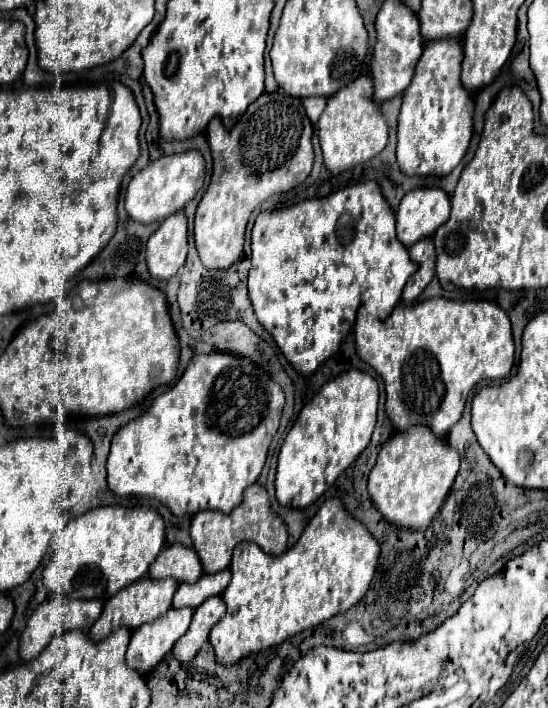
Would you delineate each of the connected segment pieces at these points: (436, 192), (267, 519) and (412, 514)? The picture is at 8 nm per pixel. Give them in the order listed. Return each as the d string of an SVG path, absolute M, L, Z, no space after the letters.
M423 187L409 191L397 209L397 237L405 247L411 247L415 241L433 237L435 229L443 225L449 217L449 195L437 187Z
M251 485L243 493L243 503L233 509L231 513L219 513L219 511L201 511L193 515L191 521L191 541L193 549L199 555L203 563L205 573L217 573L229 567L233 547L241 541L251 541L259 545L269 555L279 555L287 547L287 527L285 523L273 513L269 495L263 485Z
M415 427L411 431L393 433L381 447L379 457L369 473L369 495L381 515L407 529L427 529L441 509L447 493L459 471L459 453L445 441L431 433L431 429Z

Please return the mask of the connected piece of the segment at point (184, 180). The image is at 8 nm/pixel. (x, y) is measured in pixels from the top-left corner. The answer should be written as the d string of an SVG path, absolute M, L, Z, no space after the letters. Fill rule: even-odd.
M199 151L165 155L157 161L151 161L129 181L125 195L125 209L129 217L137 223L163 221L165 217L181 211L203 187L203 181L205 181L205 161Z

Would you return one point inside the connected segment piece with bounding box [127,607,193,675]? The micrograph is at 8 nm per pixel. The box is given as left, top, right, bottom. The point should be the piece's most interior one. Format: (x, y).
(150, 643)

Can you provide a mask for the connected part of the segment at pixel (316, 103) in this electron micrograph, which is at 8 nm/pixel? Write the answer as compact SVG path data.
M307 97L307 99L303 99L303 107L305 107L307 117L311 119L313 125L315 125L317 119L321 117L325 105L327 105L327 99L325 99L325 97Z

